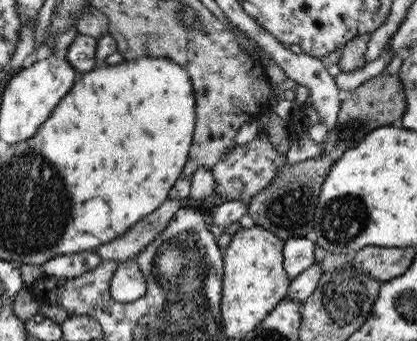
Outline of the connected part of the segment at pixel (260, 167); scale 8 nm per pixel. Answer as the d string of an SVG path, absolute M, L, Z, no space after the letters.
M258 131L251 142L243 145L231 144L229 149L230 152L223 154L223 158L210 168L216 181L217 204L239 199L248 203L259 193L258 191L265 189L276 178L283 166L287 165L286 155L281 156L277 150L274 150L267 131Z

